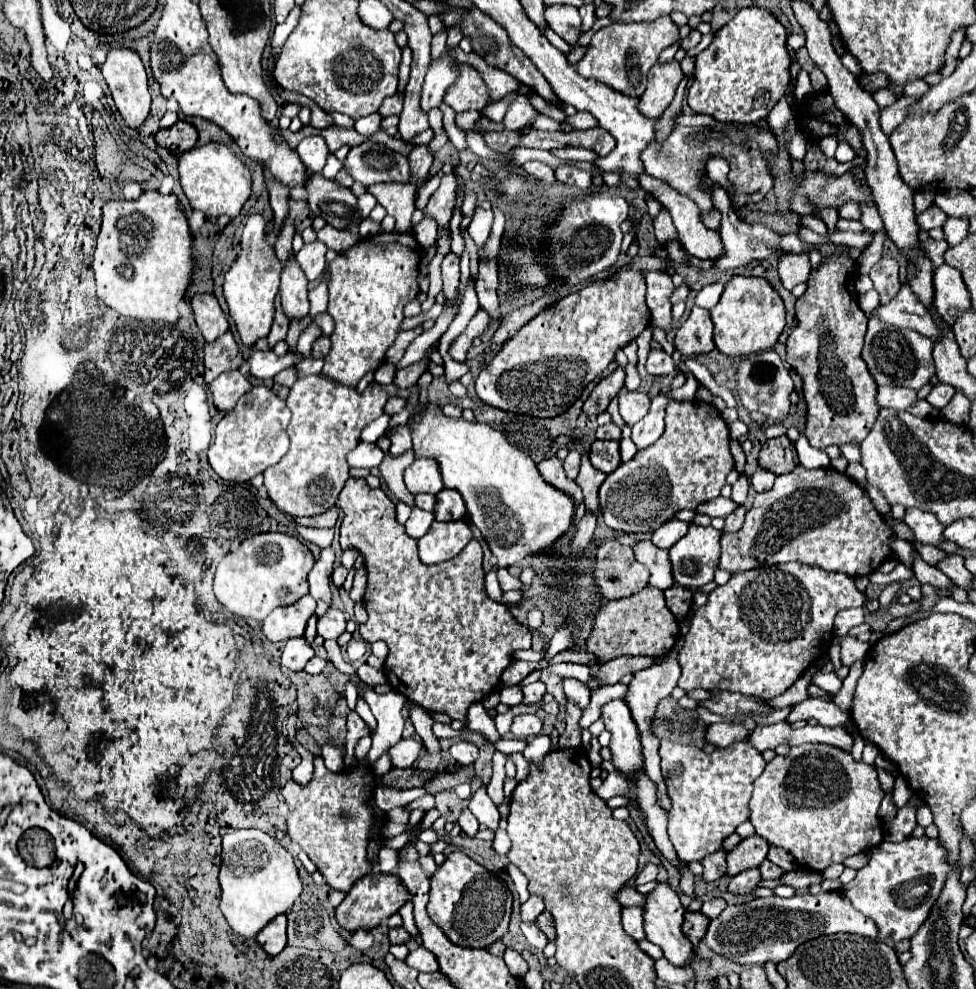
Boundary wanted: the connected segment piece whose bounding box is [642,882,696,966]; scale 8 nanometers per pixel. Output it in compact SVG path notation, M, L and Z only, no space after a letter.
M658 882L658 886L648 892L648 898L642 906L642 918L646 922L646 940L652 944L660 946L664 956L674 964L674 966L684 966L690 960L696 960L696 954L692 954L692 944L690 940L682 934L682 920L684 920L684 906L678 900L678 894L666 884Z

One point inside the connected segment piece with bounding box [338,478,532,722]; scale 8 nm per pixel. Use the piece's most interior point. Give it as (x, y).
(449, 643)

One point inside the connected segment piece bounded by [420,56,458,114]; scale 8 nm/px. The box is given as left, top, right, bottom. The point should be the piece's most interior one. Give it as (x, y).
(443, 72)

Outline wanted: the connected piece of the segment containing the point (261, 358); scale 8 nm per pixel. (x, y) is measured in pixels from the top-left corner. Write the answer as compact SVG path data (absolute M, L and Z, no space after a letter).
M272 350L270 352L254 352L248 358L248 366L250 366L250 374L254 378L272 378L276 376L280 370L288 368L293 364L298 364L305 360L304 356L296 352L296 354L287 353L284 356L276 356Z

